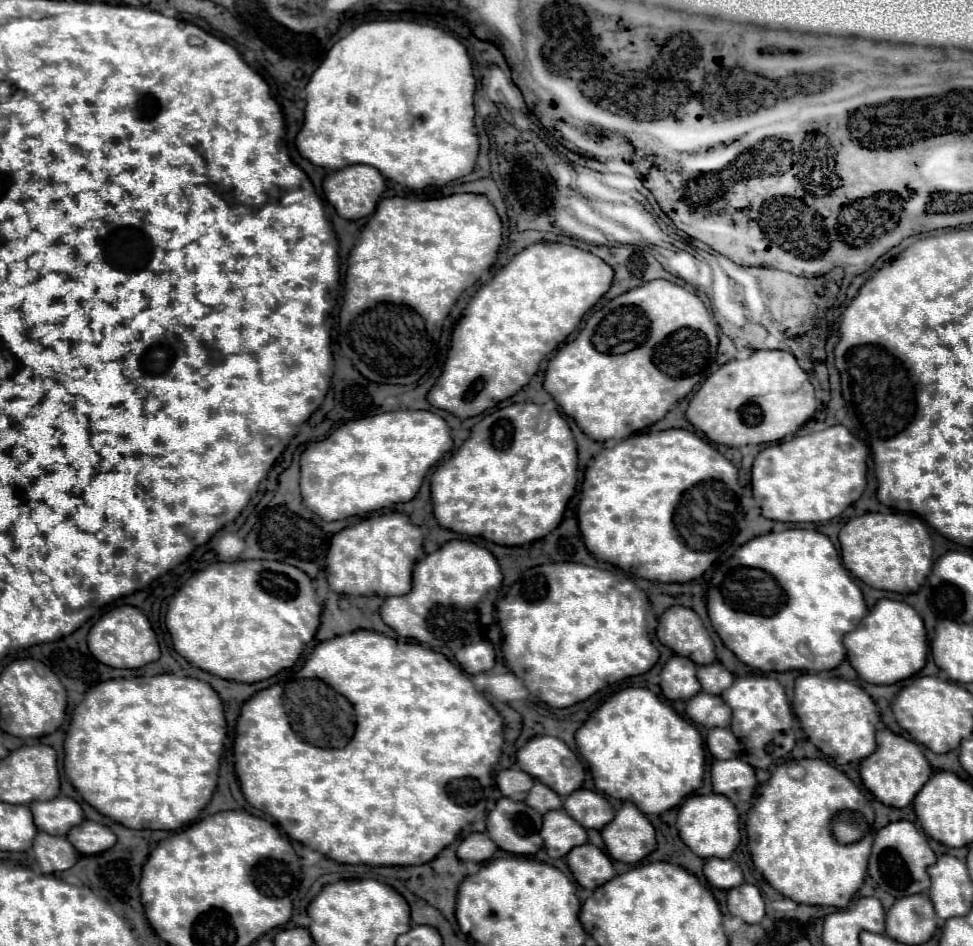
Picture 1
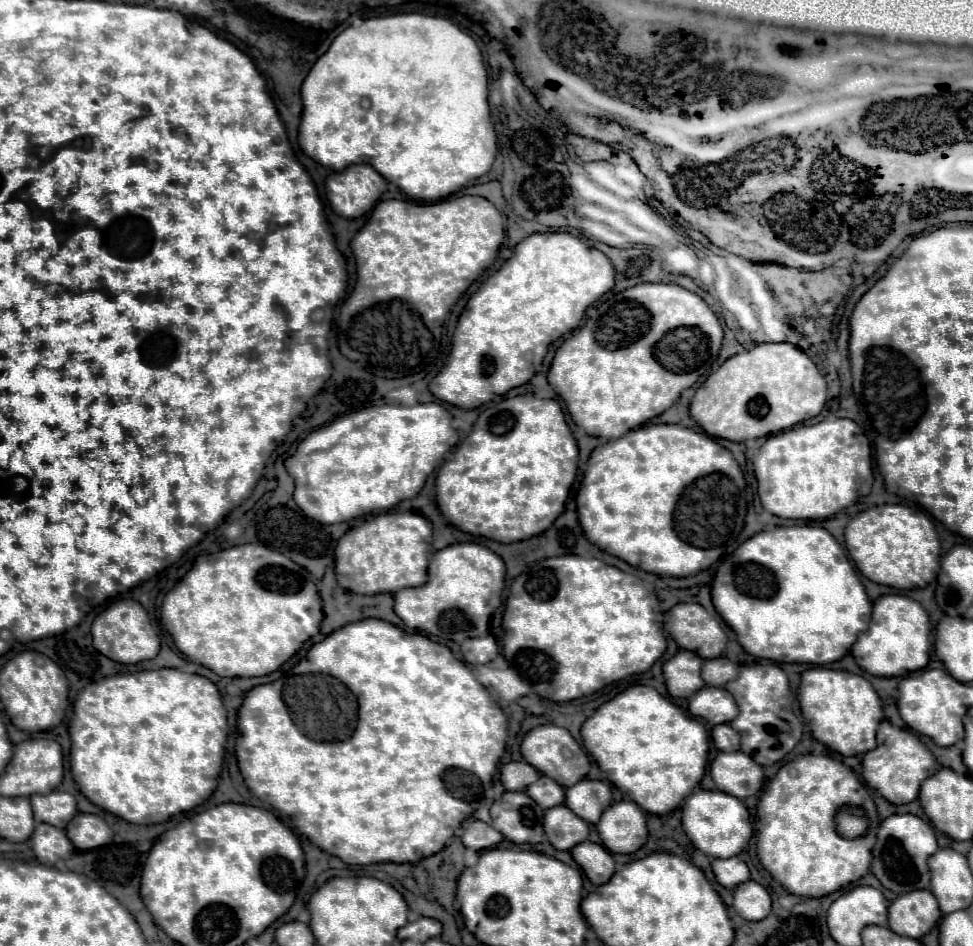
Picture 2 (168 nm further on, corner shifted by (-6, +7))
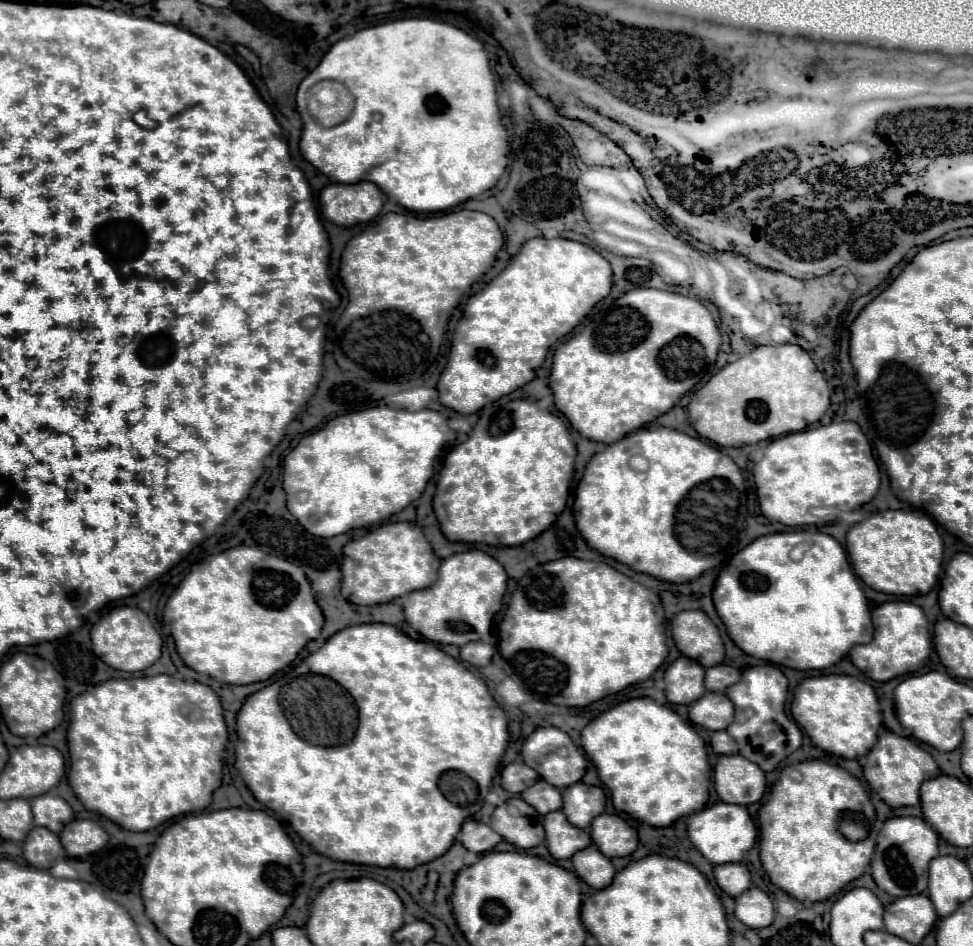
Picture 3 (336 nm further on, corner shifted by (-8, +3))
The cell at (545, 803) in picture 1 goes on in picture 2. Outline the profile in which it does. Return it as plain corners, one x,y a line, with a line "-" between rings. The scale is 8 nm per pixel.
541,775
539,781
535,781
531,787
527,787
527,795
531,795
531,799
535,799
535,803
539,803
539,807
551,809
551,807
563,805
565,789
561,785
557,785
553,779

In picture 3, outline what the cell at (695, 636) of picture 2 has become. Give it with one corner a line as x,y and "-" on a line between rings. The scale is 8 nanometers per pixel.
681,611
671,621
671,633
677,649
701,663
703,667
713,667
723,663
725,647
719,629
703,611

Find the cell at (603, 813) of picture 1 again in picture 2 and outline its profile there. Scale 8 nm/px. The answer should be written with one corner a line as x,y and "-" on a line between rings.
583,779
567,789
565,805
587,823
599,823
603,811
611,805
611,787
603,781

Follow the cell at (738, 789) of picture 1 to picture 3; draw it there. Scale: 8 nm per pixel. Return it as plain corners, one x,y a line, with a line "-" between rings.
721,755
713,779
717,793
725,803
751,805
765,793
765,773
741,755

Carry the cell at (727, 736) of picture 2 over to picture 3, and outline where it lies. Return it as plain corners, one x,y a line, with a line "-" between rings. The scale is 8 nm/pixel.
715,731
711,735
711,749
717,755
735,755
737,753
737,743
727,735
727,731

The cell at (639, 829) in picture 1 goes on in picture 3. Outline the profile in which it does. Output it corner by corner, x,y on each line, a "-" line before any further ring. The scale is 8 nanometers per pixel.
609,813
593,819
589,831
597,849
607,857
631,855
639,843
637,831
625,819

